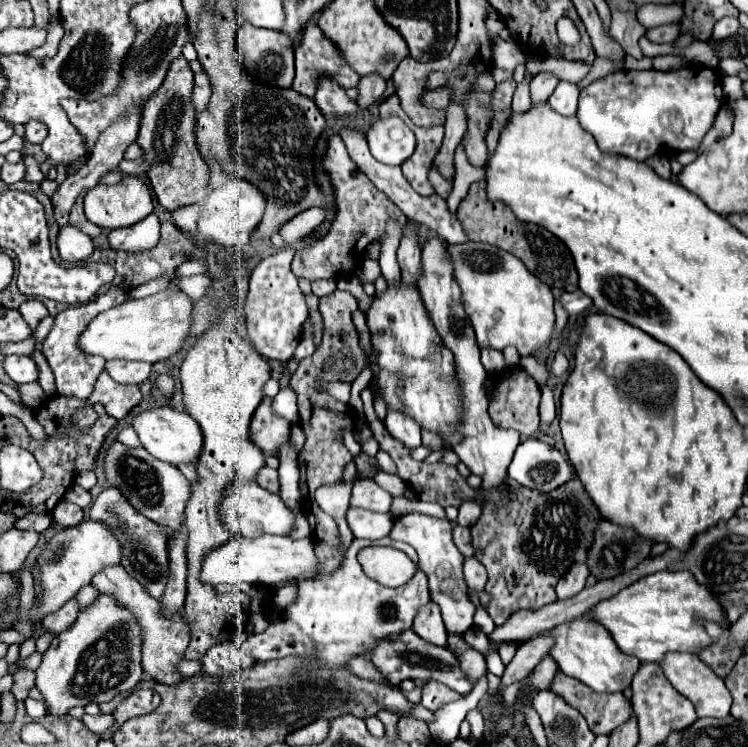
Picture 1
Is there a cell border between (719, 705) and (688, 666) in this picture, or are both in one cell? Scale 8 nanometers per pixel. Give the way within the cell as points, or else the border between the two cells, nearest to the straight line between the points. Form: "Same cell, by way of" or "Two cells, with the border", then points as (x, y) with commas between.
Same cell, by way of (701, 686)

